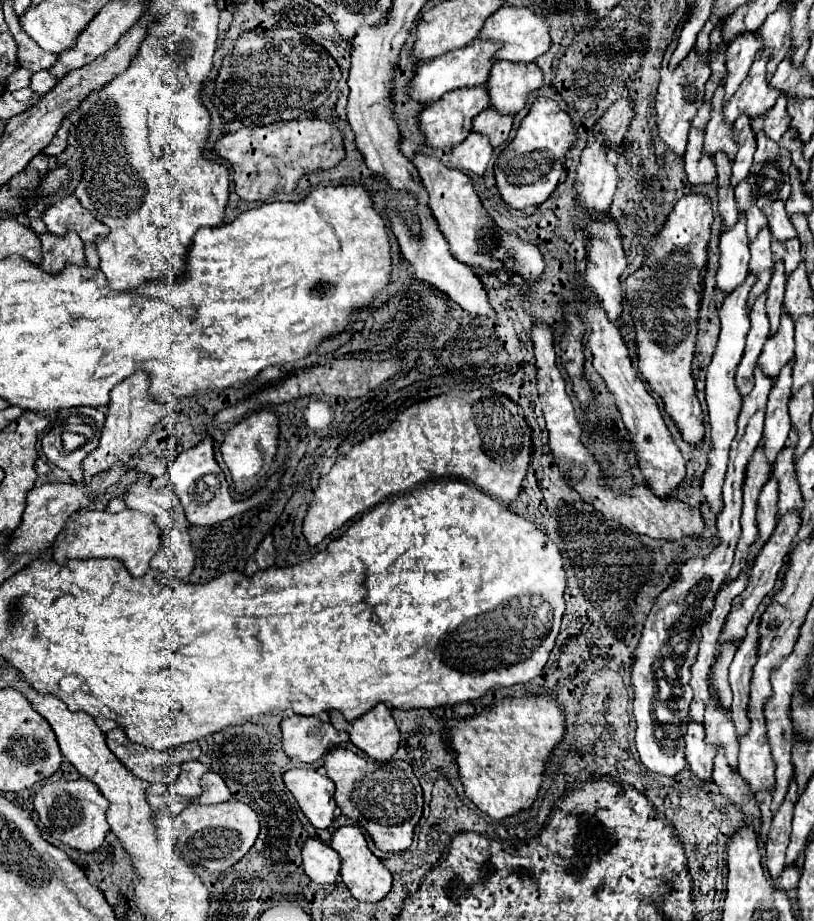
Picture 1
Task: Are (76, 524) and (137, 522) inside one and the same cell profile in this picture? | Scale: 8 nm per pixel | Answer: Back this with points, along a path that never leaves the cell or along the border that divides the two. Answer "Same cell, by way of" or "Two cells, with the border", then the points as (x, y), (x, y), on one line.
Same cell, by way of (83, 532), (98, 532), (111, 539)

